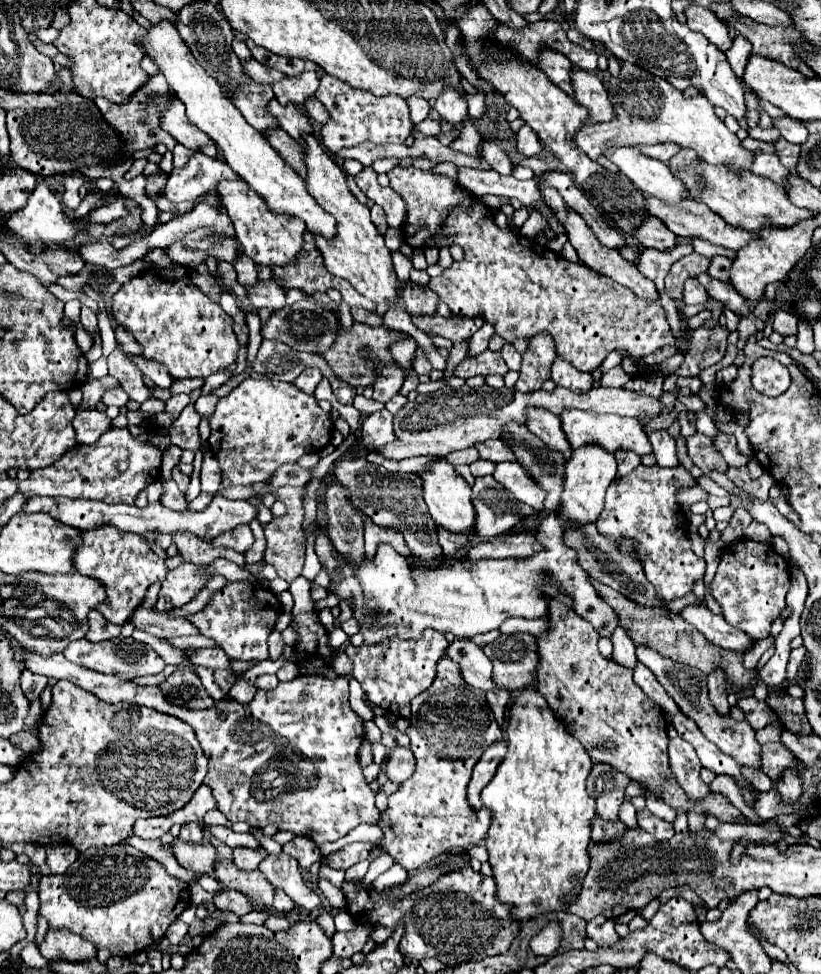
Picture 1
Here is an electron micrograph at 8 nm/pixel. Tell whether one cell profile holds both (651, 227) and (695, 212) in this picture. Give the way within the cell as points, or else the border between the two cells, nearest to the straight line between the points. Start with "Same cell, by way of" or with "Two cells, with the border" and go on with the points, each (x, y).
Two cells, with the border (649, 217), (661, 220), (666, 225), (666, 228), (671, 233), (676, 234), (677, 237)

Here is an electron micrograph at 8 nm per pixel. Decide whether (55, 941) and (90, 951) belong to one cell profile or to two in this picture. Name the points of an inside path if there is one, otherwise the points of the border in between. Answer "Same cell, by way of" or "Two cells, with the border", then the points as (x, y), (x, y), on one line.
Same cell, by way of (72, 953)

